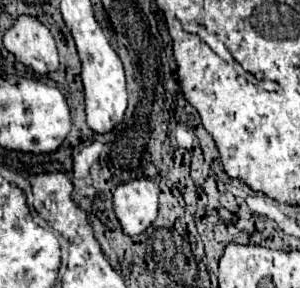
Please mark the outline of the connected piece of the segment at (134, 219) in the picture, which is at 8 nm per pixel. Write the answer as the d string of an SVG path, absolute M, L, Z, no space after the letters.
M147 178L121 184L115 190L115 215L126 235L145 232L157 218L157 186Z

